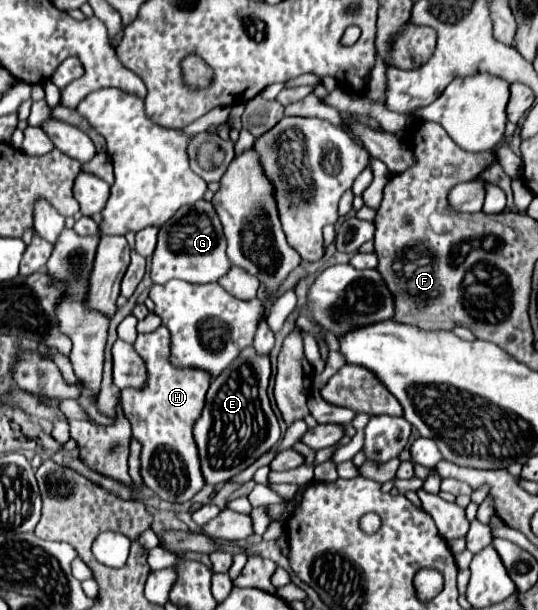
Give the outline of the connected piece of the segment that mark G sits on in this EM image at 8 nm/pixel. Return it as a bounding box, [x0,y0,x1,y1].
[151,199,233,285]

